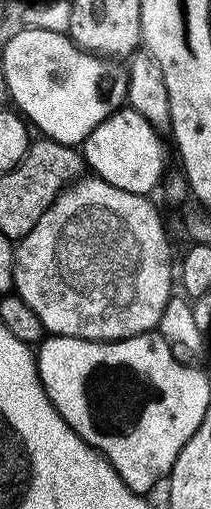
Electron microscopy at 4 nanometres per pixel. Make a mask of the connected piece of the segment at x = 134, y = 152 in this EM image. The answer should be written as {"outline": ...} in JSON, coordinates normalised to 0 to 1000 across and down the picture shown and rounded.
{"outline":[[[616,210],[531,220],[474,242],[384,285],[403,326],[455,350],[545,363],[602,379],[701,385],[749,373],[791,342],[782,289],[763,283],[749,251],[720,250],[687,232]]]}

